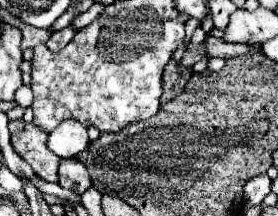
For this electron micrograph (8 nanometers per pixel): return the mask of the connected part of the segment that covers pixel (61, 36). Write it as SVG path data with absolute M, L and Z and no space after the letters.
M68 26L68 28L64 28L64 30L56 32L56 34L52 34L50 40L46 42L46 46L48 46L52 52L60 52L60 50L72 40L72 36L74 36L74 28Z

